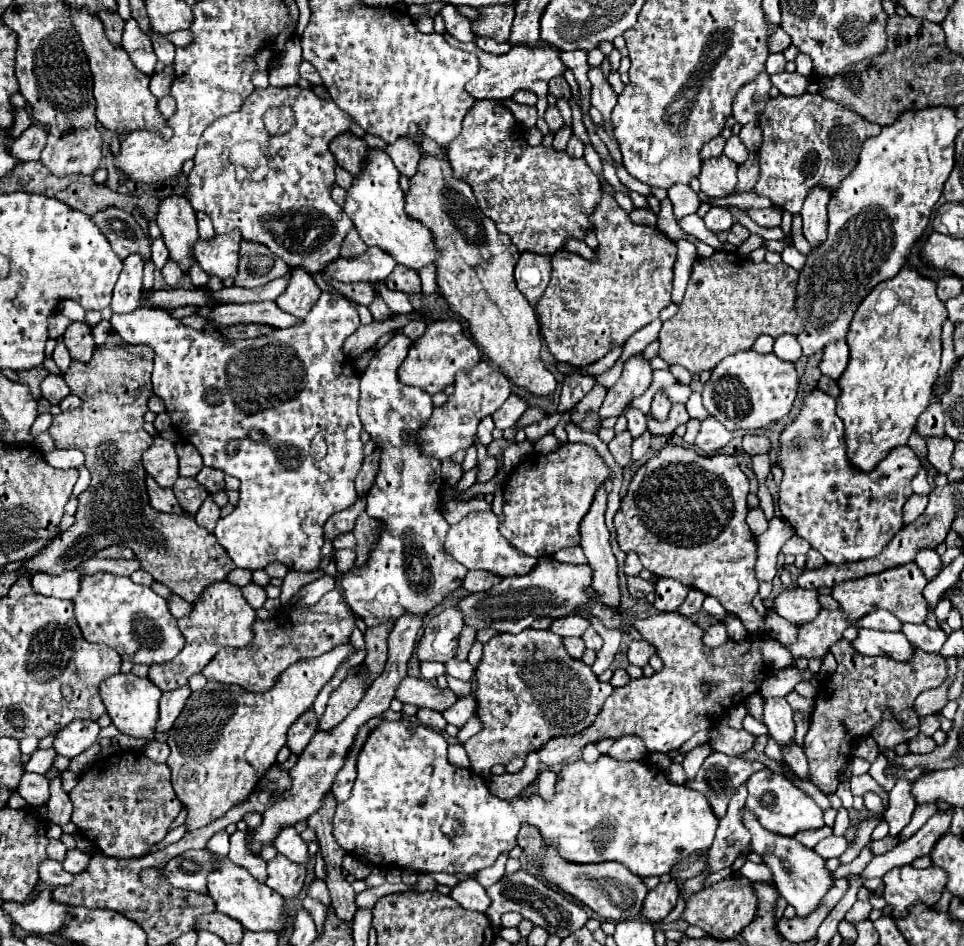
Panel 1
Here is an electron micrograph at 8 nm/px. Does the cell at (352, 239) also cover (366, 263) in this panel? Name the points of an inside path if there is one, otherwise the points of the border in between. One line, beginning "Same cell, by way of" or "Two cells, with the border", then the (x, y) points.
Two cells, with the border (340, 255), (344, 256), (345, 258), (354, 258), (355, 256), (360, 256), (361, 254), (363, 254), (363, 252), (366, 252), (368, 247)

